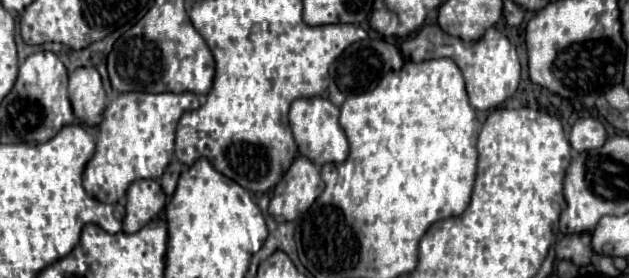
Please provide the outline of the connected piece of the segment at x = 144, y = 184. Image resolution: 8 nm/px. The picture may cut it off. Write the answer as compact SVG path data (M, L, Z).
M138 179L126 193L126 217L124 231L136 233L148 221L152 221L166 205L166 195L156 179Z

